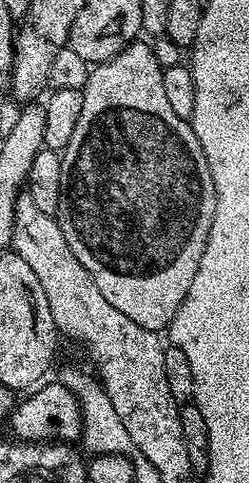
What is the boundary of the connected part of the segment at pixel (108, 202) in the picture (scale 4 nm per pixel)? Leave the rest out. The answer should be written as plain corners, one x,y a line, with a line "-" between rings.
135,42
130,44
120,54
116,54
110,60
91,67
90,77
85,88
81,89
84,98
84,110
80,112
80,122
76,124
76,134
72,134
72,142
68,142
65,153
62,156
64,169
64,187
62,189
62,211
60,223
62,233
76,258
88,270
88,274
94,277
96,286
100,286
100,294
120,310
120,314
128,314
132,322
144,326
149,332
161,333
169,329
176,310
184,302
188,294
188,286
192,286
192,278
196,276
196,270
203,258
203,250
210,237
211,224
214,214
218,210
218,199
212,182
212,170
208,170
208,158
204,158
204,150
194,133
193,123
189,119
182,119
172,110
165,94
163,82
163,66
158,61
153,47
148,43

